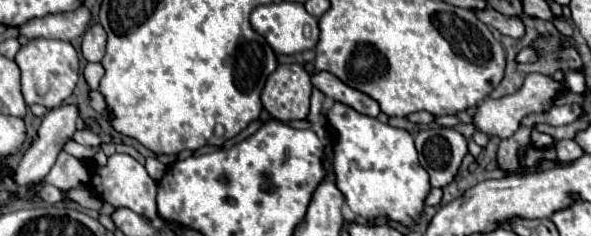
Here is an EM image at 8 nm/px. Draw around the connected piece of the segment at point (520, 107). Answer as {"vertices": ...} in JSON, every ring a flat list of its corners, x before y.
{"vertices":[[528,74,526,76,526,82,524,86,516,92,516,94,510,94,510,96,504,96,504,98,498,98,498,100,492,100,492,98,486,98,480,106,478,106,478,112,474,114,474,124,480,132,484,134,492,134,492,136,498,136,498,138,510,138,518,126,520,126,520,120,530,114,530,112,546,112,554,106,554,100,564,92,564,86,562,82,556,82,552,76,544,76,544,74]]}

